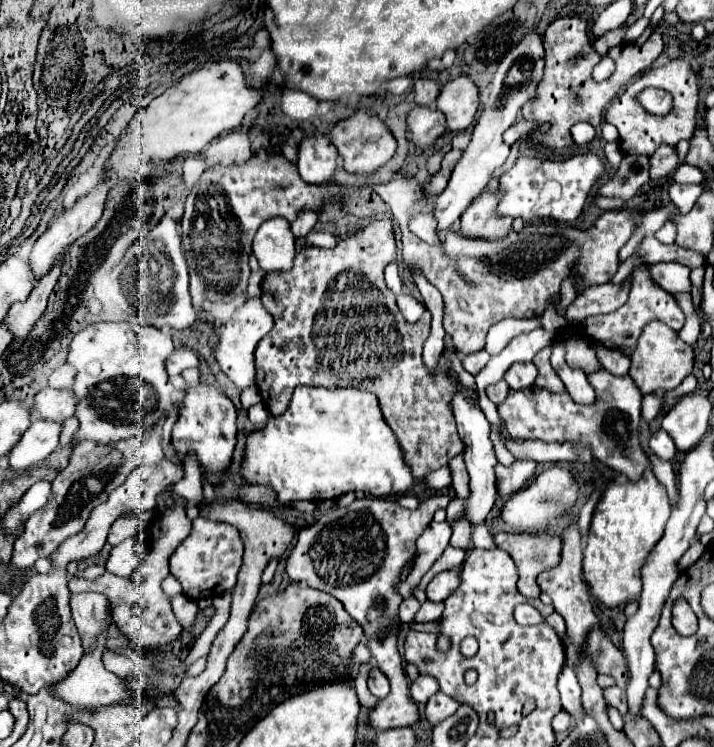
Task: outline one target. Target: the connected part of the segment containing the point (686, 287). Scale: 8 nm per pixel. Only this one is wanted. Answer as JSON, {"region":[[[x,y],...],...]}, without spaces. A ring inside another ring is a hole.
{"region":[[[657,262],[649,264],[651,280],[657,282],[663,290],[675,294],[675,292],[691,292],[691,280],[689,280],[689,268],[677,262]]]}

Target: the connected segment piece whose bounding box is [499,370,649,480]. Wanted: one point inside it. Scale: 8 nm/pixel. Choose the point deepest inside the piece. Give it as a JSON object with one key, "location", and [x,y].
{"location":[610,427]}

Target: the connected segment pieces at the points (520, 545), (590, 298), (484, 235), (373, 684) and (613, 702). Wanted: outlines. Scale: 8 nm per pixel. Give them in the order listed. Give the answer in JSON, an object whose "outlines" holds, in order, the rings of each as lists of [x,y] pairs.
{"outlines":[[[[499,532],[495,546],[509,552],[517,564],[517,588],[525,598],[539,598],[541,590],[535,582],[537,574],[551,570],[561,562],[561,538],[553,534],[509,534]]],[[[627,276],[623,282],[613,284],[599,284],[589,286],[577,298],[565,308],[563,318],[567,322],[583,322],[589,314],[607,314],[611,310],[617,310],[627,302],[627,290],[631,288],[631,276]]],[[[485,192],[475,198],[469,208],[461,214],[459,232],[475,240],[499,240],[511,230],[511,218],[495,218],[495,206],[499,202],[499,192]]],[[[373,668],[373,670],[371,670],[367,684],[369,684],[371,694],[373,694],[375,698],[379,698],[379,700],[389,694],[389,680],[387,680],[387,676],[385,676],[379,668]]],[[[611,686],[611,688],[605,688],[603,690],[603,696],[605,696],[605,702],[613,708],[617,708],[621,714],[627,714],[627,698],[625,698],[625,692],[619,688],[619,686]]]]}

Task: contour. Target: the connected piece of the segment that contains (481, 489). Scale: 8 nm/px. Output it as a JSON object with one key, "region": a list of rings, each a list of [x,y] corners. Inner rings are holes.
{"region":[[[457,392],[455,398],[451,400],[453,414],[457,420],[457,430],[461,440],[465,442],[465,464],[469,470],[469,496],[467,498],[453,498],[453,502],[447,506],[447,522],[455,524],[459,518],[467,518],[471,526],[483,524],[487,514],[491,512],[495,498],[497,498],[497,488],[495,488],[495,466],[497,466],[497,456],[493,450],[493,440],[491,440],[491,424],[485,418],[483,410],[469,402],[465,392]]]}

